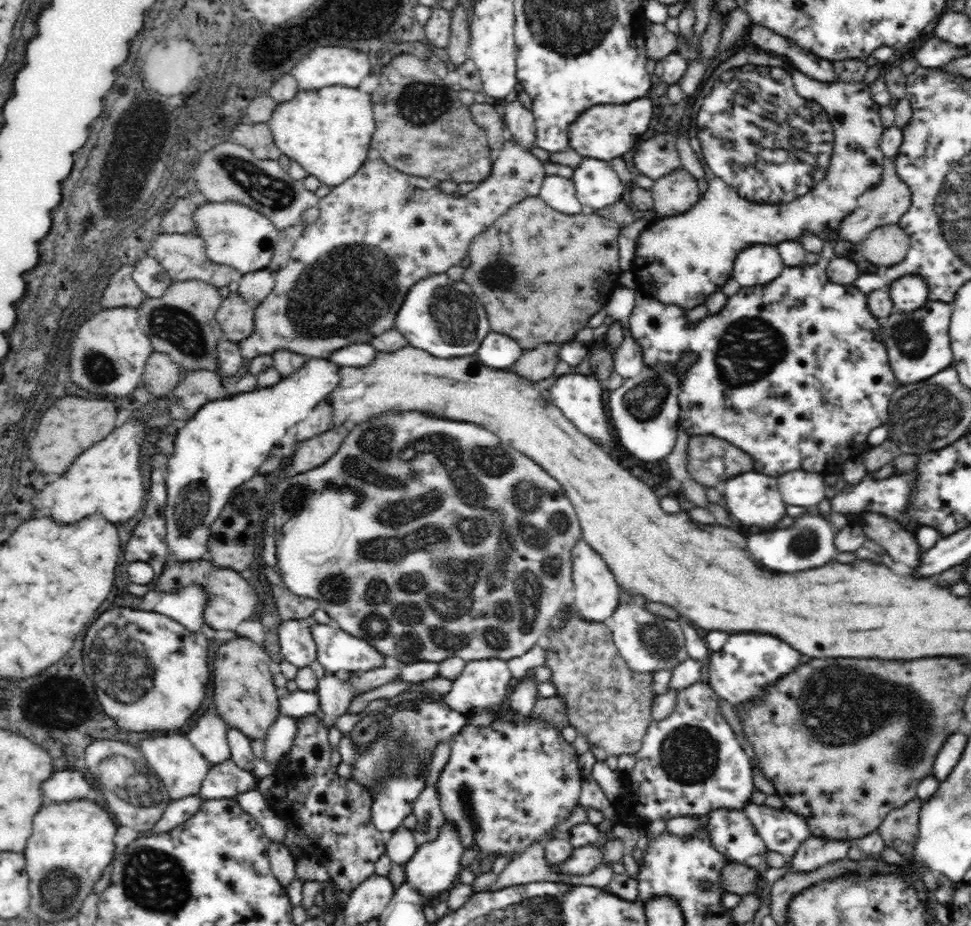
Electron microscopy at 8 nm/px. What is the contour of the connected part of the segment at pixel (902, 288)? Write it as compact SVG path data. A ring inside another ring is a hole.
M904 276L890 286L890 296L897 312L912 312L928 302L928 286L920 276Z

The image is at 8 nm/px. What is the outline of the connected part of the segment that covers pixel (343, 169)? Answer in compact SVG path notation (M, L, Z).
M326 85L317 91L299 89L293 99L277 104L269 118L268 126L274 136L274 145L282 154L296 161L309 175L315 176L320 184L332 188L354 176L367 162L368 150L371 148L370 143L375 131L371 95L357 88L340 85Z

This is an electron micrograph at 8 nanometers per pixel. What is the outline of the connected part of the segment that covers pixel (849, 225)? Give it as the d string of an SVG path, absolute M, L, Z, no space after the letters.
M886 158L880 182L872 186L867 192L864 192L864 195L858 198L858 202L860 202L858 212L852 212L848 218L844 218L844 222L840 226L840 234L846 240L850 240L850 242L863 242L864 238L874 228L883 227L886 224L899 224L901 216L904 216L904 213L908 212L908 209L912 206L912 191L898 176L894 160Z

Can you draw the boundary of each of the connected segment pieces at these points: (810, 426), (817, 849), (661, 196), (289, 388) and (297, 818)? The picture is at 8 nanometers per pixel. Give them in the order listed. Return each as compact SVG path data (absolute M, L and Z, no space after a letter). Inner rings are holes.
M837 238L833 239L824 243L820 260L814 266L810 266L810 264L793 265L792 268L784 268L780 276L768 284L740 287L735 295L728 297L727 303L721 311L708 315L708 318L704 318L696 328L686 322L684 308L678 307L678 305L660 303L659 300L639 293L635 295L635 305L627 327L642 348L644 362L647 366L652 366L656 362L676 364L680 352L684 352L684 350L692 350L694 354L698 354L698 360L690 368L686 382L682 384L679 402L682 426L686 430L690 430L688 434L712 434L716 438L730 442L752 457L756 472L762 472L762 474L768 476L777 478L786 472L797 470L823 475L828 472L839 472L842 464L846 463L847 460L854 460L866 451L866 448L870 445L867 441L868 434L874 428L884 425L888 420L889 398L893 395L893 392L896 392L897 388L902 386L893 376L887 348L885 348L881 336L882 322L869 310L866 304L866 294L862 294L858 288L852 288L852 284L836 284L828 279L826 266L834 258L833 248L836 245Z
M810 835L792 856L793 872L812 872L828 862L846 859L852 839L833 840Z
M676 170L656 179L650 190L657 218L682 214L701 200L698 180L686 170Z
M310 358L291 375L282 376L273 387L236 393L208 401L180 426L175 434L172 458L166 472L167 500L164 506L168 561L189 563L206 559L211 524L219 517L233 492L254 475L269 452L283 443L286 431L301 420L337 387L337 364Z
M313 714L300 718L298 732L292 748L278 763L274 775L277 783L285 787L286 796L274 809L276 814L287 823L287 835L283 842L298 844L304 852L314 852L315 856L322 856L328 862L327 871L336 888L349 895L362 882L374 875L374 864L385 854L385 839L387 835L380 832L371 822L371 806L373 803L370 793L362 785L354 784L354 781L342 777L336 773L336 767L332 765L331 746L328 741L329 729L320 721L313 718Z

